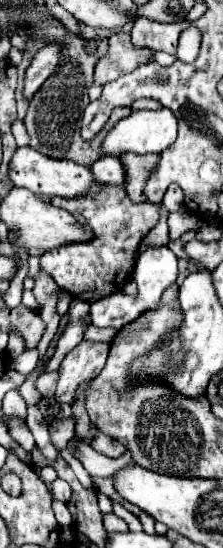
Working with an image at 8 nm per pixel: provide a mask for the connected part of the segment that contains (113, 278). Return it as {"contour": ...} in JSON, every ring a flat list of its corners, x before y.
{"contour":[[110,184,94,188,94,192,82,200,66,200,54,196,52,204,66,208,80,222,90,224,94,230,94,240,90,244,76,244,56,248,54,252,44,252,40,256,40,270,46,272,60,290,66,290,74,298,86,302,94,302,122,290,132,276,138,244,158,224,158,204,134,204,126,196,124,188,114,188]]}

